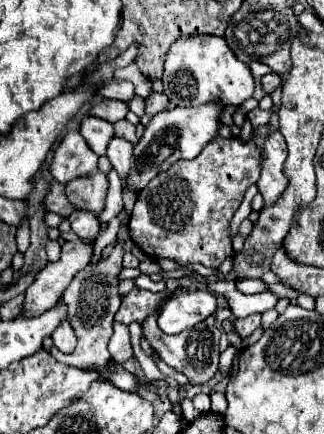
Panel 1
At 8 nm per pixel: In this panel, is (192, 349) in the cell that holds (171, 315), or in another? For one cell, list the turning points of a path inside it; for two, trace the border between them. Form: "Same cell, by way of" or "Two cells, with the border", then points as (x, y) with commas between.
Two cells, with the border (160, 309), (158, 327), (162, 330), (162, 333), (177, 335), (184, 331), (184, 329), (196, 327)

